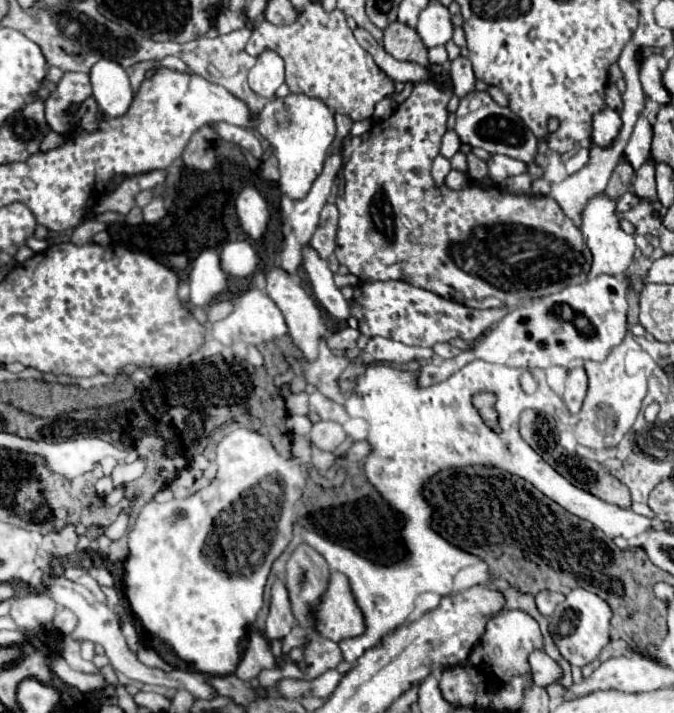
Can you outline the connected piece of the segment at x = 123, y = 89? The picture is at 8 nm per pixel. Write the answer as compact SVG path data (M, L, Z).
M99 60L91 68L89 78L99 108L111 118L125 116L133 102L133 90L129 86L127 72L111 60Z

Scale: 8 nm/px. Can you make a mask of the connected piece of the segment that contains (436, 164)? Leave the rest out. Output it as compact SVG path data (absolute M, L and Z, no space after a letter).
M437 156L437 158L433 160L431 176L433 176L433 180L435 180L435 186L445 184L445 176L449 174L449 170L451 170L451 164L449 164L449 160L445 160L443 156Z

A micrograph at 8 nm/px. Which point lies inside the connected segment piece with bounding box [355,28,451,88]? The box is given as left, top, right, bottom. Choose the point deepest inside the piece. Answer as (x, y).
(404, 72)

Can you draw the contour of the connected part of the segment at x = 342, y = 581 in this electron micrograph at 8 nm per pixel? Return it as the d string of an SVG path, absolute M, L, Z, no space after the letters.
M333 572L329 588L317 606L317 634L333 642L361 636L365 632L365 618L349 588L349 578Z

